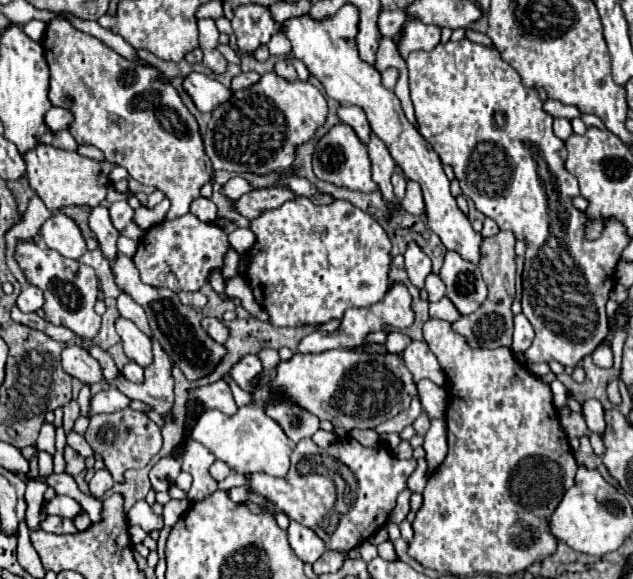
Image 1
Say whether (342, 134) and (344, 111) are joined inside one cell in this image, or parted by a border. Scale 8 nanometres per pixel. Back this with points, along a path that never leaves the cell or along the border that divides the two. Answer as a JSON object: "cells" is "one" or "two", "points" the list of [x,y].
{"cells":"two","points":[[340,122],[352,127],[352,129],[354,129],[354,131],[356,132],[356,135],[358,135],[358,137],[361,139],[361,142],[367,144]]}

